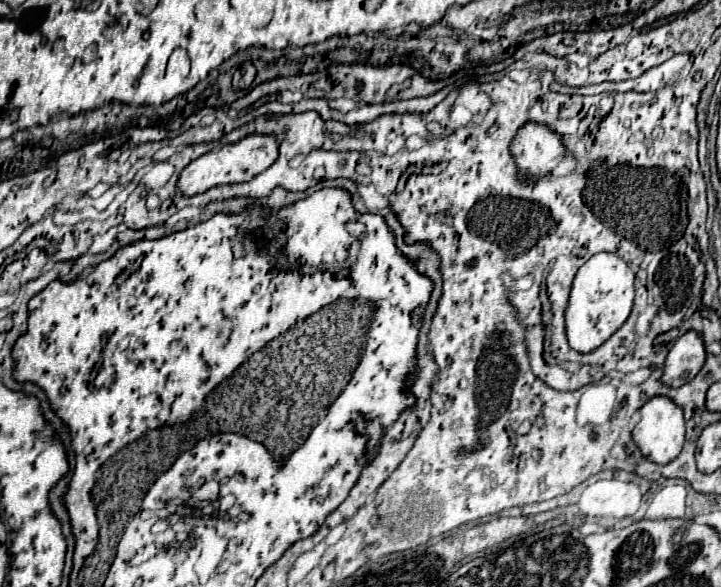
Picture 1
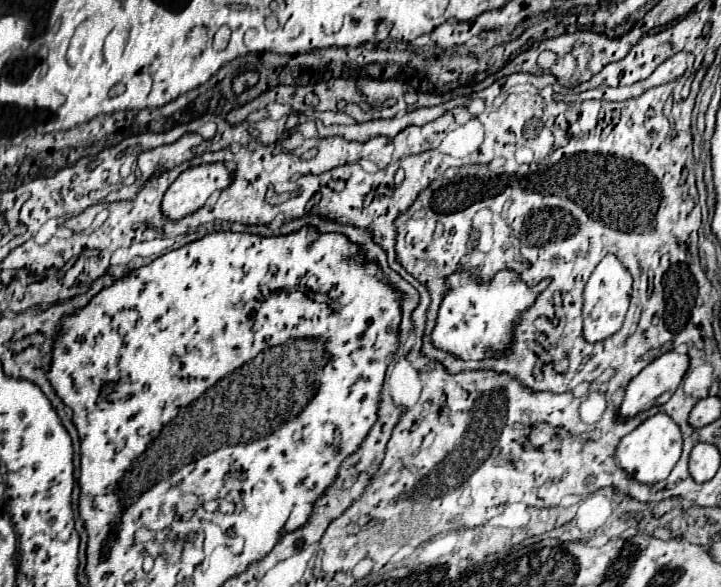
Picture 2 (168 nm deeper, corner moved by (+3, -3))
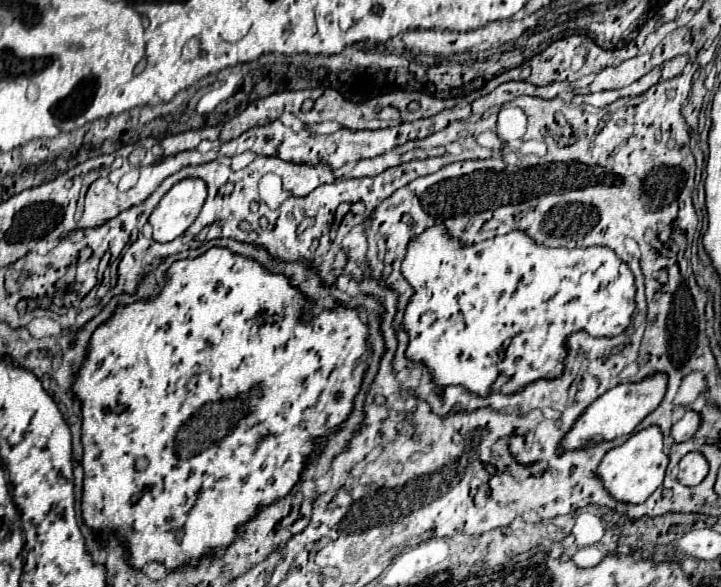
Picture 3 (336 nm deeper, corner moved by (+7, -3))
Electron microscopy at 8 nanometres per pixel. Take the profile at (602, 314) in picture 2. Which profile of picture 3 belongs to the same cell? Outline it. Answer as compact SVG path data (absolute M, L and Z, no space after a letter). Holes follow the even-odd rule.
M433 226L431 230L425 230L421 236L417 236L411 246L409 252L403 260L401 266L403 276L407 278L407 282L415 288L415 296L411 298L407 310L405 310L405 320L403 326L411 336L409 348L407 348L407 358L415 360L415 362L423 362L435 376L435 384L439 386L447 386L447 384L463 384L467 390L477 392L481 396L487 396L489 392L515 392L519 388L523 388L527 382L539 380L539 378L555 378L561 374L563 370L563 338L569 332L575 330L585 330L591 336L615 336L619 332L623 332L629 326L631 314L635 310L635 282L633 282L633 274L629 270L629 266L617 258L617 254L605 246L591 246L591 248L547 248L547 246L537 246L529 236L525 236L523 232L511 232L505 236L495 236L493 240L485 240L479 242L475 246L459 246L457 240L449 238L443 230L443 226ZM549 302L555 306L555 314L533 314L533 308Z

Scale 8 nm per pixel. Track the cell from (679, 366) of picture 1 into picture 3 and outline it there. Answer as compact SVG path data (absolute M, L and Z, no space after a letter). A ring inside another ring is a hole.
M655 372L655 374L649 374L647 378L643 378L641 382L629 382L629 384L617 384L615 388L607 390L603 396L599 396L585 412L583 416L575 422L575 426L571 428L571 432L563 438L563 446L569 448L569 450L575 450L575 448L583 448L591 442L599 442L599 440L591 440L591 438L601 438L601 440L613 440L617 436L623 436L623 434L631 434L633 428L649 414L653 412L665 398L665 392L667 392L667 374L665 372Z

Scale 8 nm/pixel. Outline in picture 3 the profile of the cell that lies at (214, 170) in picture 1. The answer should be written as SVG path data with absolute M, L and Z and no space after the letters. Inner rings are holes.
M185 178L177 182L157 204L149 222L157 242L169 242L181 236L201 212L207 198L207 184L201 178Z

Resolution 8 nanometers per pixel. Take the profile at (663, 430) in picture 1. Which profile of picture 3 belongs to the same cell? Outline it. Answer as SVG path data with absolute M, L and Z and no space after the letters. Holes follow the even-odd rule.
M649 426L649 428L629 436L629 440L623 442L621 446L611 448L603 456L597 474L603 478L603 484L607 486L609 494L613 498L617 498L621 502L641 504L661 486L667 464L669 464L669 454L663 448L663 434L661 434L659 426Z

